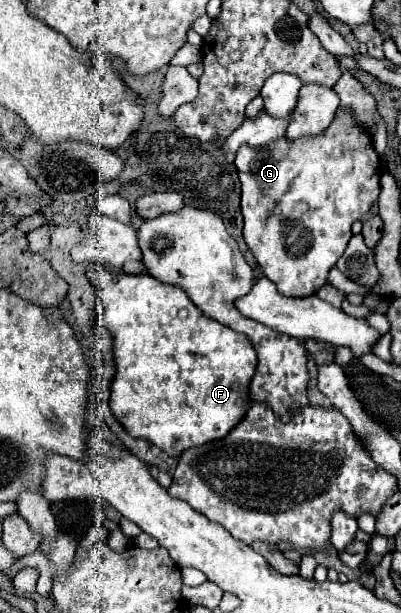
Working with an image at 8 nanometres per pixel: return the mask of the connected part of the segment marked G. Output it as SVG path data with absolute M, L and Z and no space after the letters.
M338 109L334 123L322 137L300 139L286 143L280 139L270 147L254 149L240 147L236 155L236 167L242 183L242 215L244 215L244 241L254 253L262 273L278 287L282 295L304 297L316 295L326 283L330 269L344 253L348 239L352 237L352 223L370 211L372 203L380 195L380 157L372 147L372 139L354 123L350 111Z

